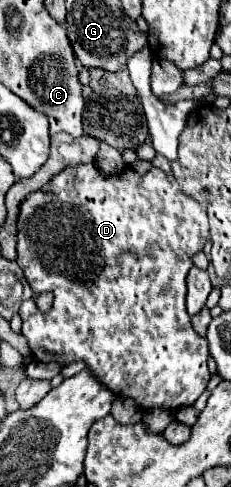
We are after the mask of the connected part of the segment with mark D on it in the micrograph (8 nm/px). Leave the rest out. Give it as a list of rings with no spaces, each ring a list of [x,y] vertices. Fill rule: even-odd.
[[[96,162],[88,164],[78,164],[78,166],[68,166],[42,188],[32,192],[28,198],[20,202],[20,212],[18,212],[18,266],[24,270],[24,276],[34,292],[34,296],[20,306],[20,318],[22,318],[22,334],[28,340],[28,346],[32,350],[32,356],[36,362],[56,362],[60,366],[68,366],[72,362],[84,362],[86,368],[94,374],[94,378],[104,384],[110,392],[116,396],[130,396],[136,400],[138,406],[142,408],[154,408],[162,406],[168,410],[178,410],[180,406],[192,406],[198,396],[206,390],[206,384],[210,380],[208,372],[208,342],[204,336],[200,336],[190,322],[190,316],[186,312],[186,276],[188,270],[194,266],[192,256],[202,252],[206,240],[208,240],[208,216],[206,210],[192,198],[184,196],[180,192],[178,182],[174,180],[172,174],[166,174],[158,168],[150,168],[146,174],[138,174],[132,166],[126,166],[120,174],[106,176]],[[44,292],[54,292],[54,302],[48,312],[38,310],[36,298]]]

